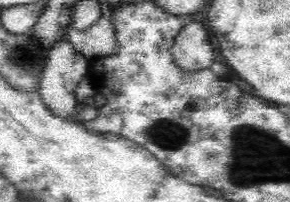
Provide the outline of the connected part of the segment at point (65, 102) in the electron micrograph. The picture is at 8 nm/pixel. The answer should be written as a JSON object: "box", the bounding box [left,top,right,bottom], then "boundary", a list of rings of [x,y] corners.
{"box":[36,40,89,122],"boundary":[[[67,40],[59,42],[59,45],[48,51],[46,64],[38,80],[38,89],[36,91],[47,112],[51,112],[59,120],[77,122],[75,117],[79,115],[79,103],[75,91],[77,91],[81,79],[88,70],[89,64],[83,60],[83,56],[73,50],[73,46]]]}

